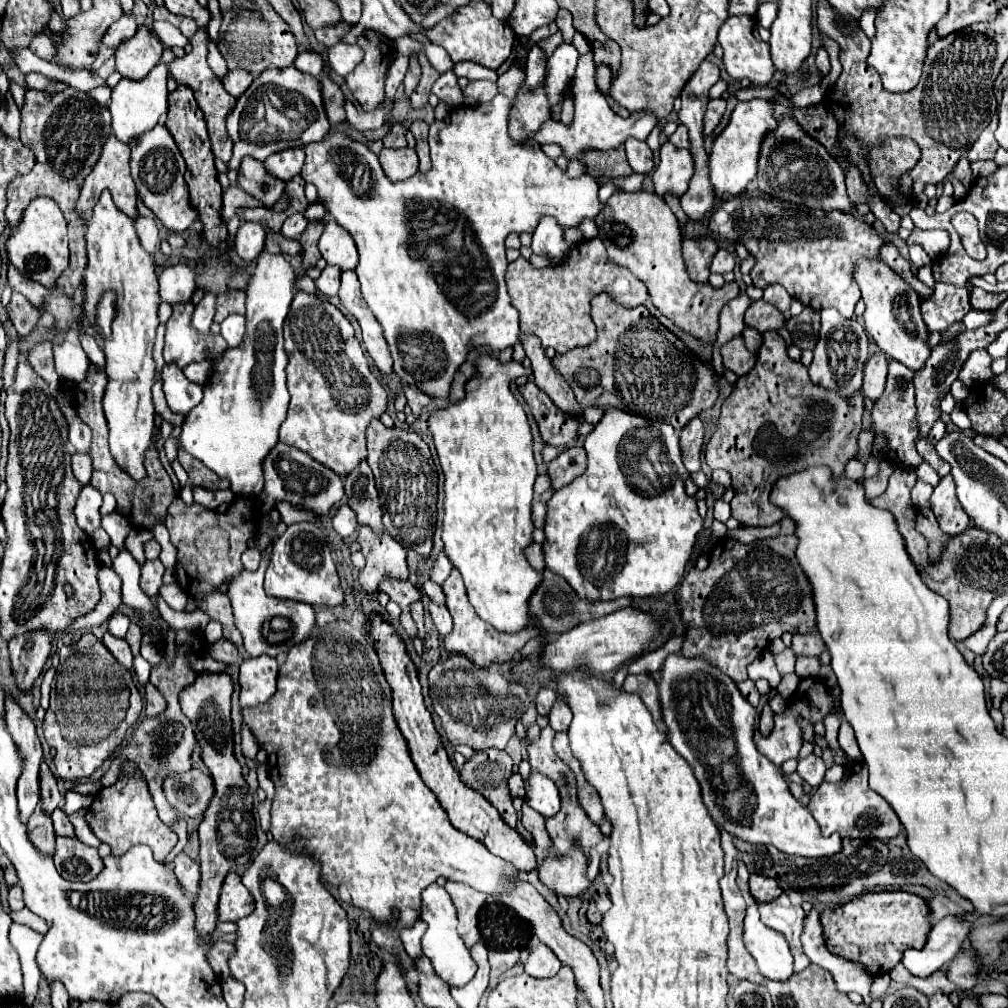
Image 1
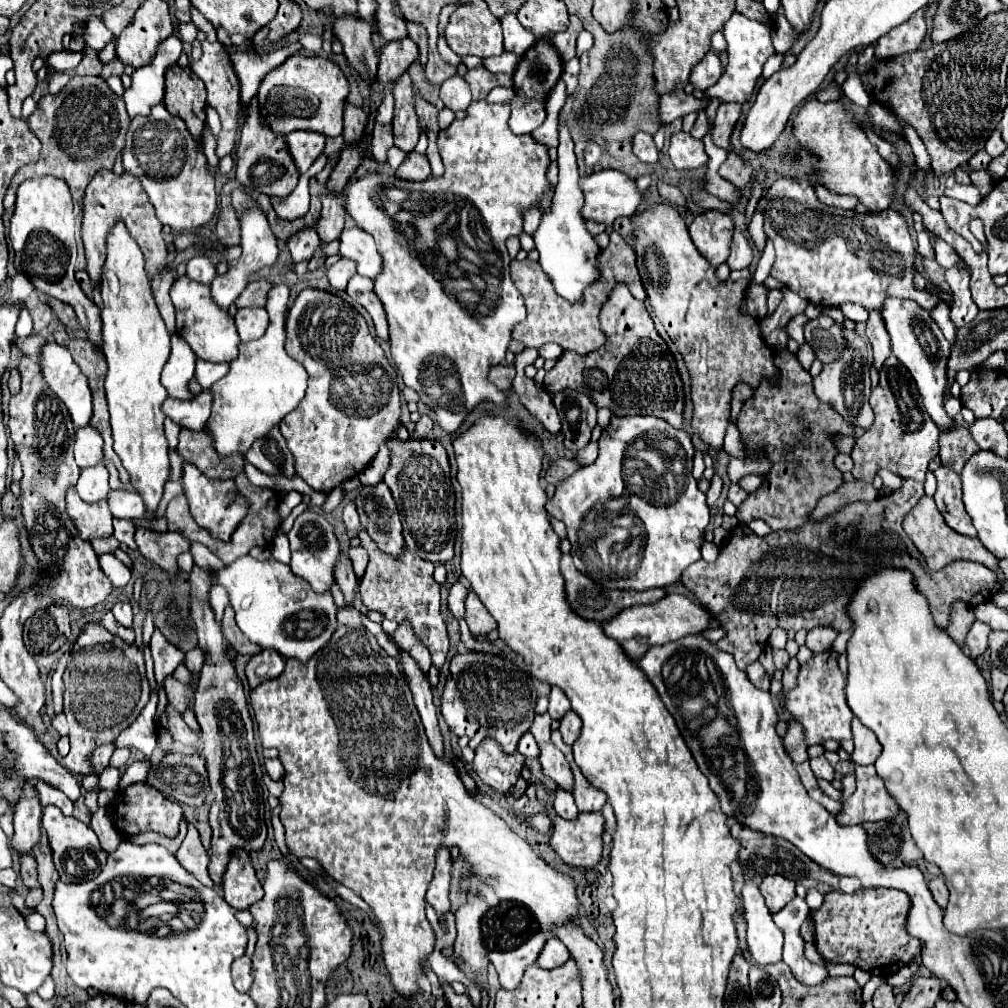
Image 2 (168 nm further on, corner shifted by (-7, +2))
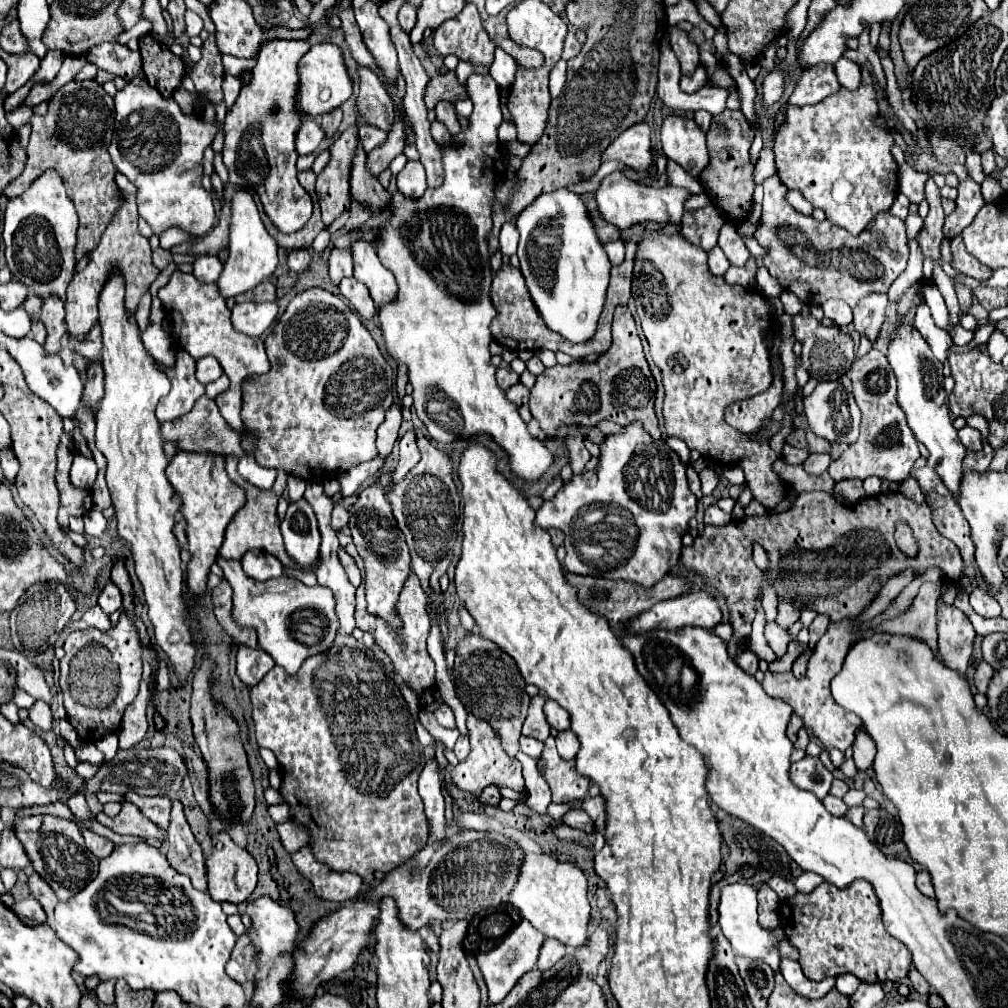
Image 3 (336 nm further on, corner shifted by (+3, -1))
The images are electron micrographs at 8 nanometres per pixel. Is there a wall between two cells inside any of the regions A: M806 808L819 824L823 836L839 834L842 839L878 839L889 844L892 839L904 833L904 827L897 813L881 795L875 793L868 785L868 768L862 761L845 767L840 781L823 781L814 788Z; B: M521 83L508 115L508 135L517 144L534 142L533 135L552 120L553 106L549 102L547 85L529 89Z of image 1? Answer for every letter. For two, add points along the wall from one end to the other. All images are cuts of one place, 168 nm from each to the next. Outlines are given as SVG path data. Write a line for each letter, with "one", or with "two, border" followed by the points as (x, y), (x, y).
A: one
B: one

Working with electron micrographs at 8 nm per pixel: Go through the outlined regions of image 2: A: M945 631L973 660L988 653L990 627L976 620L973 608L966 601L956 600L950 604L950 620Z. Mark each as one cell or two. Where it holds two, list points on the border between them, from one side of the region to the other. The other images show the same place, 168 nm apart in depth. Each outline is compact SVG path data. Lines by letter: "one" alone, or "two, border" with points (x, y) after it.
A: two, border (975, 619), (964, 636), (963, 645), (965, 648)

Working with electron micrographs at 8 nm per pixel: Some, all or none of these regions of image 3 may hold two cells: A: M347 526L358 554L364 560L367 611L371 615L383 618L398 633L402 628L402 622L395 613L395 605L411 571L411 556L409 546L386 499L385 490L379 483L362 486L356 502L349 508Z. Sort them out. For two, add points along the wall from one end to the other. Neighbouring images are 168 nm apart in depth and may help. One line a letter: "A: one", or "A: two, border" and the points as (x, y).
A: one

